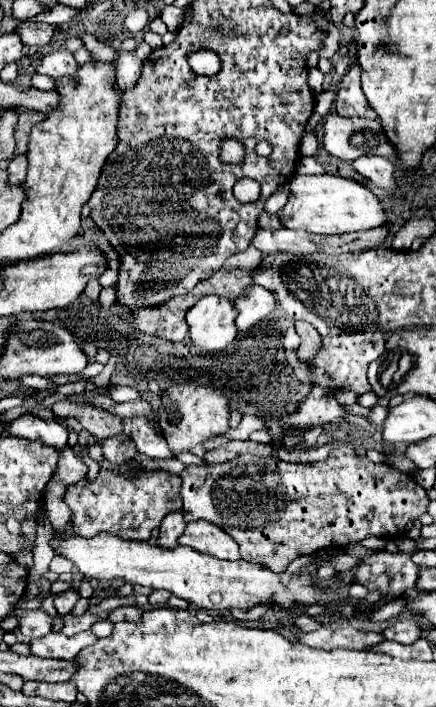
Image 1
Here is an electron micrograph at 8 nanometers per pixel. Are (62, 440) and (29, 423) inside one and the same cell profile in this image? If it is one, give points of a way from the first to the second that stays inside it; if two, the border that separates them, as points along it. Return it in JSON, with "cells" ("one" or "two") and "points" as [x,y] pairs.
{"cells":"one","points":[[44,430]]}

